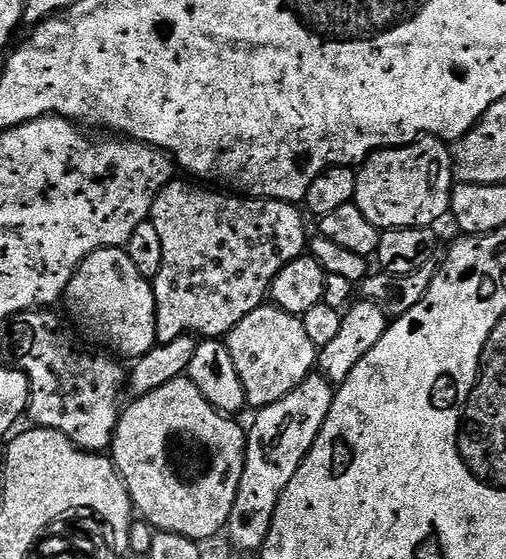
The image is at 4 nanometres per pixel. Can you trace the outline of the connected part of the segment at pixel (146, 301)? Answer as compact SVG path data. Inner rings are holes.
M124 247L100 248L91 253L65 287L64 304L77 319L76 327L82 333L90 332L99 343L110 344L118 357L142 356L157 343L157 307L152 283L135 270L135 262L131 262Z

